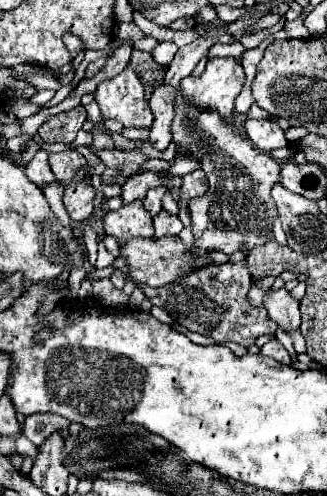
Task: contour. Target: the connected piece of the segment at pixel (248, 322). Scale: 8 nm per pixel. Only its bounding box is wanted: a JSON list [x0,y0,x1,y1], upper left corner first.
[151,260,277,348]

